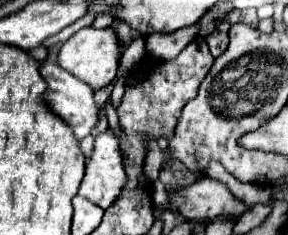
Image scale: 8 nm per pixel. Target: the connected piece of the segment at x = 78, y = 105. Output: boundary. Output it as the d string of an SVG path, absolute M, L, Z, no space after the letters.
M53 62L41 64L41 76L49 86L45 94L49 108L69 122L77 140L89 136L99 122L93 88Z

